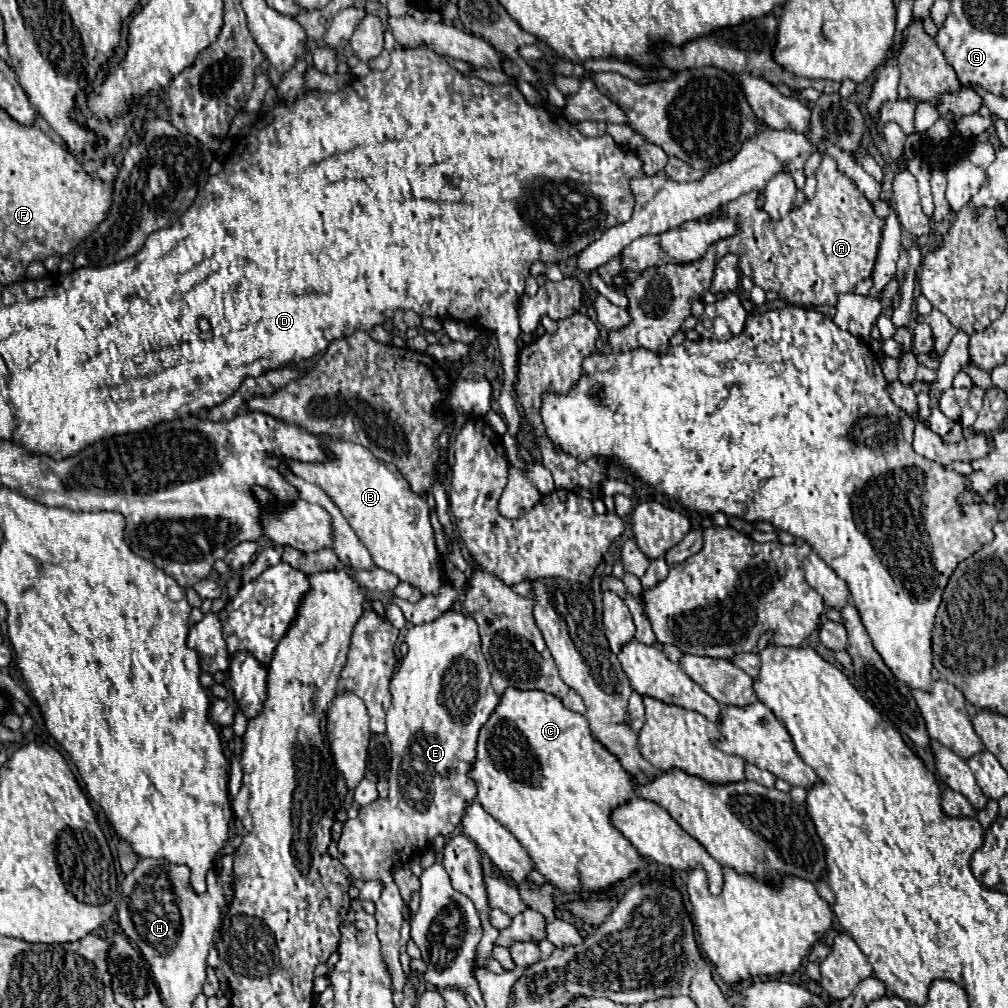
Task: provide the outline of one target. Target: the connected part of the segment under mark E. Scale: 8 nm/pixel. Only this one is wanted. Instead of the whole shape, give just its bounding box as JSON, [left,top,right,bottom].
[339,609,499,991]

